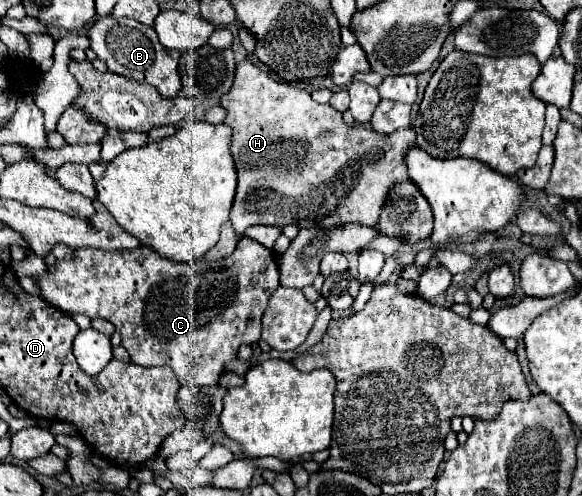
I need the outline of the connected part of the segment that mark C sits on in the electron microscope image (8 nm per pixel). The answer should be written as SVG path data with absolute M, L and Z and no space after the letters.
M243 237L239 239L237 249L219 261L199 261L199 263L175 263L169 259L163 259L161 255L157 255L151 247L135 247L129 251L117 249L117 251L105 251L105 249L93 249L93 247L77 247L73 249L73 259L57 259L53 267L47 267L47 271L43 275L35 277L35 285L39 289L39 297L45 299L51 307L61 309L63 313L75 315L75 313L83 313L89 319L105 319L109 323L115 325L115 331L121 335L121 345L127 349L127 353L131 355L131 361L143 367L161 367L167 365L173 369L173 373L177 375L181 385L191 385L191 387L215 387L223 375L225 365L237 357L237 349L239 345L253 345L261 339L261 317L267 309L269 297L273 295L273 291L279 287L279 269L275 263L275 255L271 249L263 247L261 243L257 243L255 239Z

